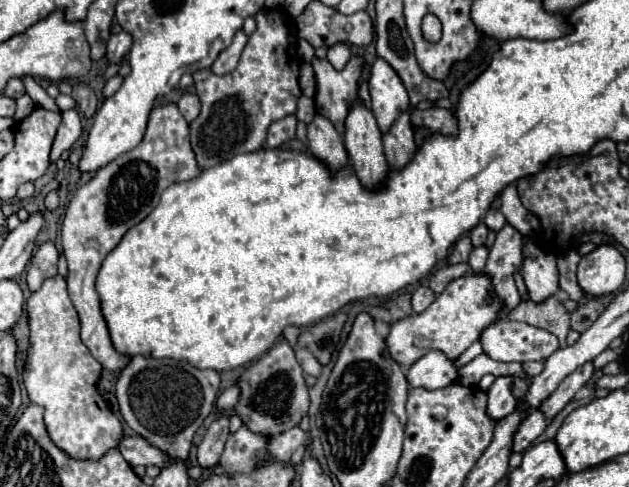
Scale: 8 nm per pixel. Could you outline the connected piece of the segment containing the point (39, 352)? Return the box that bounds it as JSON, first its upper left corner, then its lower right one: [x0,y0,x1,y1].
[25,277,121,459]

